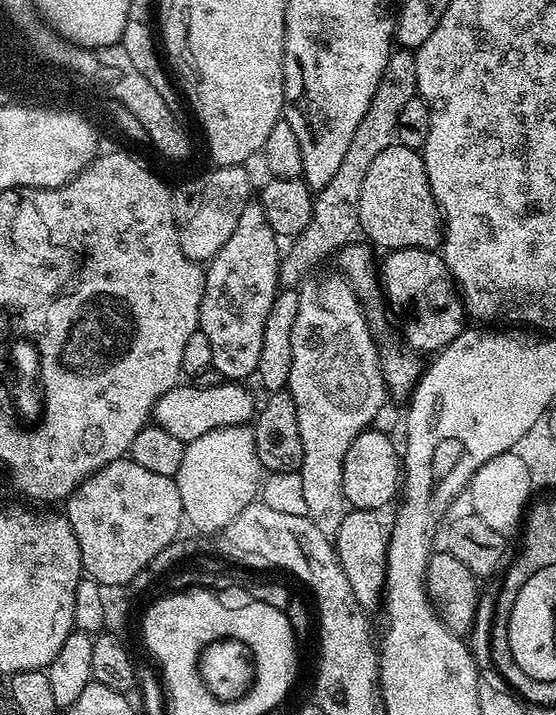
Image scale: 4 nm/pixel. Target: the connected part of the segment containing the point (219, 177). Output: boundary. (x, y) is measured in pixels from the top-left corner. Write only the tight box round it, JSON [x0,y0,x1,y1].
[172,164,254,262]

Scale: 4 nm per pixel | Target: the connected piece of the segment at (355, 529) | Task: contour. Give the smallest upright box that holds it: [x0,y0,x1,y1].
[334,508,389,610]

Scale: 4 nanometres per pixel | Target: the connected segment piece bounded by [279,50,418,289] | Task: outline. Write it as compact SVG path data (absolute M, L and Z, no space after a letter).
M396 50L388 57L386 70L378 82L378 90L374 90L374 98L370 98L370 106L366 114L362 114L362 122L358 122L358 130L354 130L354 138L350 146L346 146L346 155L338 165L338 174L330 178L330 182L315 193L312 202L312 213L306 230L291 237L288 250L280 257L279 287L295 288L313 275L316 264L326 256L331 257L345 244L353 243L357 235L360 219L358 218L358 198L362 198L362 181L366 178L366 170L374 163L374 158L386 150L396 140L398 113L410 98L418 95L418 70L416 57L411 51Z

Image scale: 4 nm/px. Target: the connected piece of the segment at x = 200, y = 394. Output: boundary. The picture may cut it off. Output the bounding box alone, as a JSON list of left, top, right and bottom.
[151,382,258,442]

